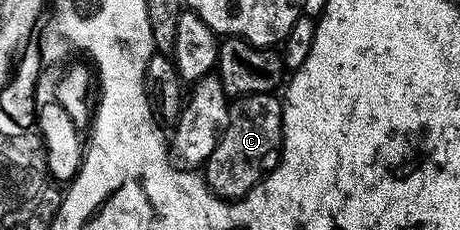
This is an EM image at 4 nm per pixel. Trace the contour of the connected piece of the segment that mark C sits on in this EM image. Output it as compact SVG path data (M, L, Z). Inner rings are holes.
M274 92L245 94L229 105L229 119L202 170L207 188L224 199L241 199L279 166L283 151L283 102Z

